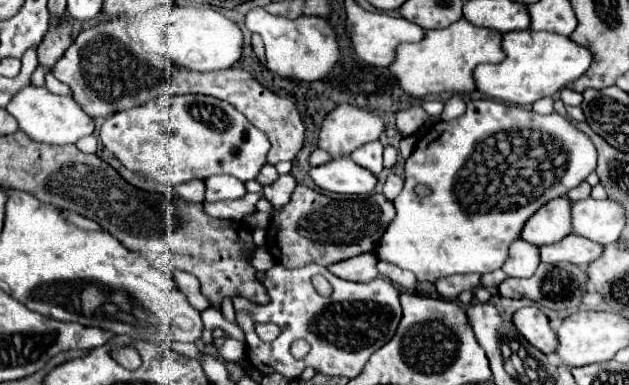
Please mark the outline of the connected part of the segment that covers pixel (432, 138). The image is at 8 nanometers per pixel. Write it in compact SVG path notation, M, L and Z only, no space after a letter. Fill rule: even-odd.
M477 99L477 101L469 101L467 103L467 113L459 119L453 119L453 121L437 121L433 125L429 125L427 129L421 131L421 137L417 141L417 145L421 143L427 143L427 149L421 151L421 147L415 147L415 151L411 153L411 157L405 161L405 187L403 191L399 193L399 197L393 201L395 203L395 209L397 209L397 215L395 219L389 223L387 231L383 233L379 245L377 245L377 259L379 261L387 261L387 263L393 263L401 269L407 269L407 271L413 271L415 277L419 281L429 281L429 283L435 283L437 279L441 277L447 277L447 275L457 275L457 273L491 273L495 269L499 269L505 259L507 259L507 249L509 245L519 237L525 221L539 209L545 205L545 201L551 201L555 197L561 197L565 195L569 189L577 187L597 165L597 151L591 143L591 139L587 139L585 133L577 131L575 125L571 125L565 117L557 115L557 113L551 113L551 115L539 115L539 113L533 113L533 111L527 111L523 107L511 107L511 105L503 105L503 103L497 103L493 99ZM415 185L427 185L431 187L431 195L427 197L417 197L415 193Z

